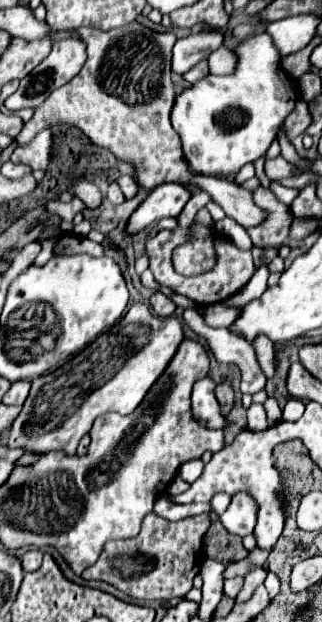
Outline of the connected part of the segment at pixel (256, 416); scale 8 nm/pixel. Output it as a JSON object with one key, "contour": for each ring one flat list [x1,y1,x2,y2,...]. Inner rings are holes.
{"contour":[[251,404,251,408,247,410,247,428,249,430,265,430,265,428,269,428,263,404]]}

